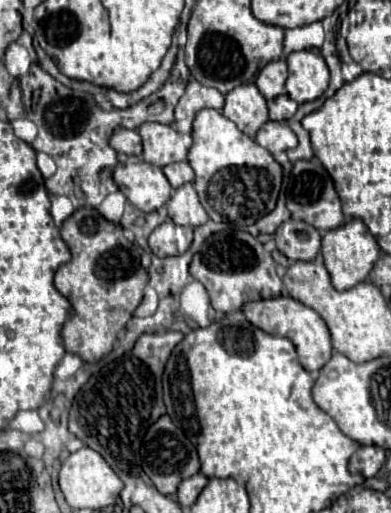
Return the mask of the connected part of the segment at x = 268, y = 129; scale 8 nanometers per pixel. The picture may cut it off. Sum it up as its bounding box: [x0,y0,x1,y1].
[256,122,298,154]

